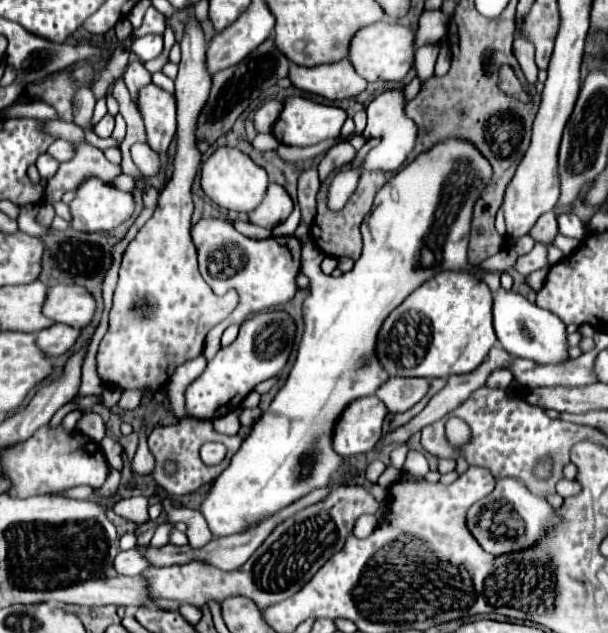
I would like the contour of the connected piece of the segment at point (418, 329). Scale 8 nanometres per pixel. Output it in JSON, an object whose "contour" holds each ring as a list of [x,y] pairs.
{"contour":[[[441,272],[425,286],[419,286],[397,310],[389,314],[377,340],[377,354],[391,376],[423,376],[423,378],[449,378],[453,374],[473,372],[487,360],[489,350],[495,346],[497,336],[491,320],[493,296],[485,282],[467,272]]]}

